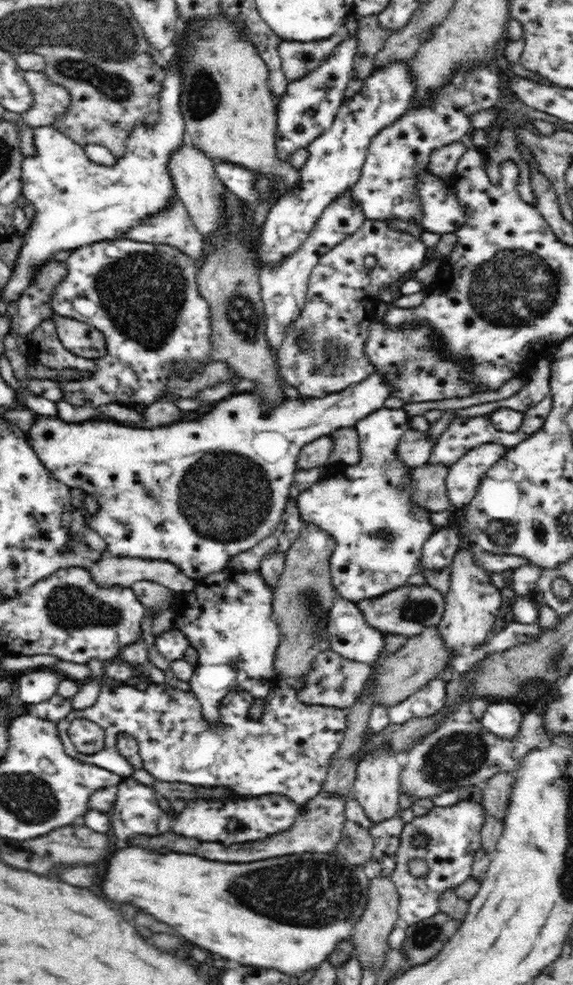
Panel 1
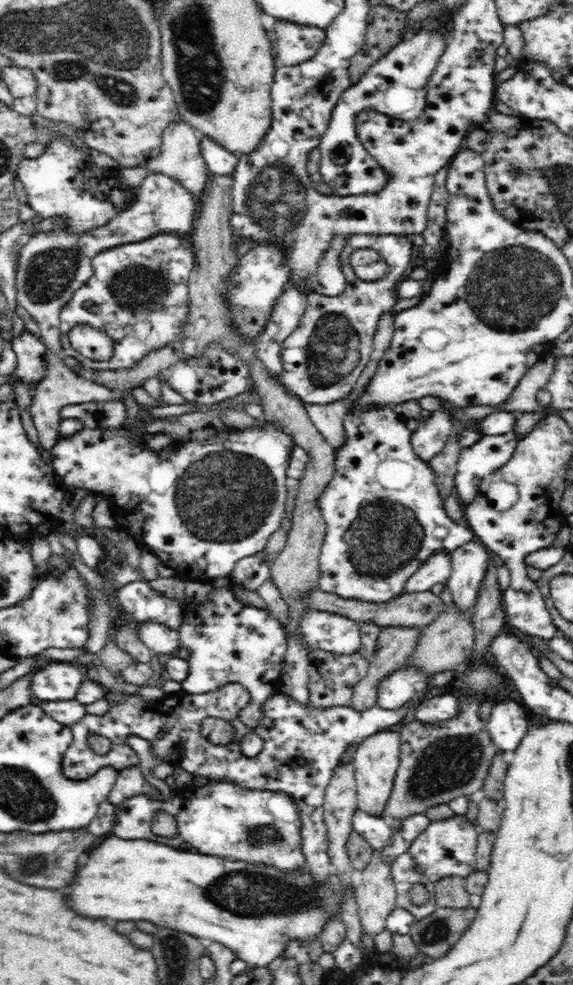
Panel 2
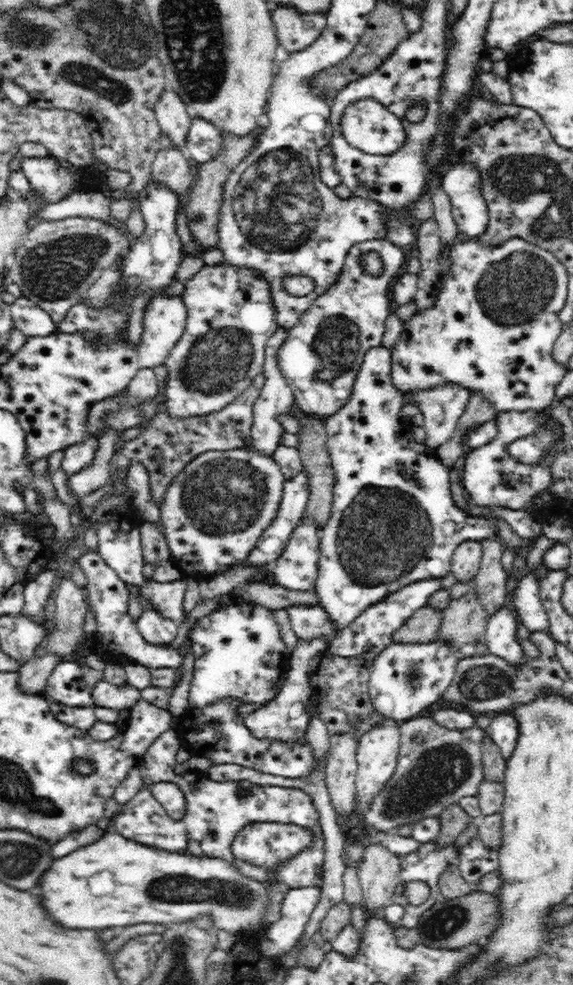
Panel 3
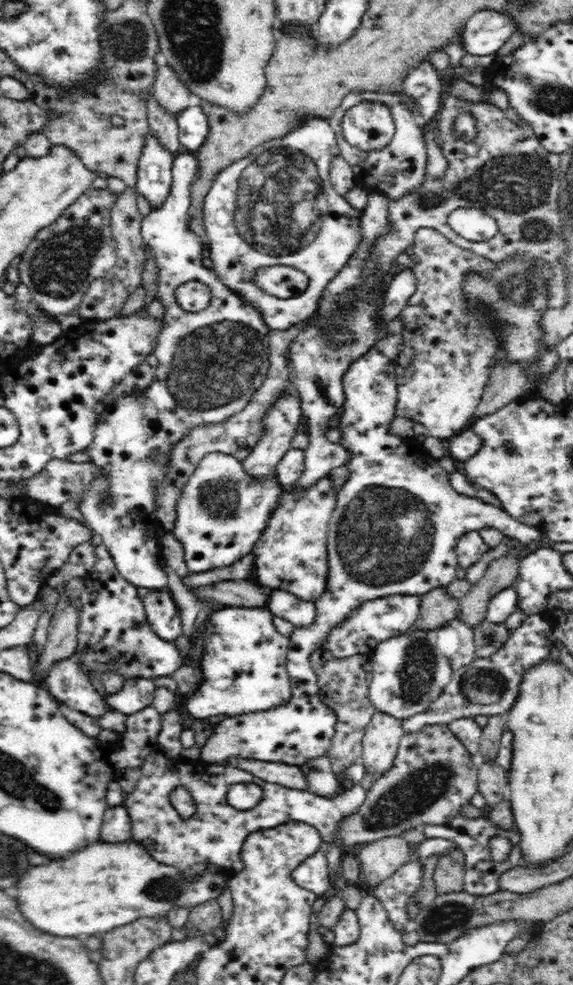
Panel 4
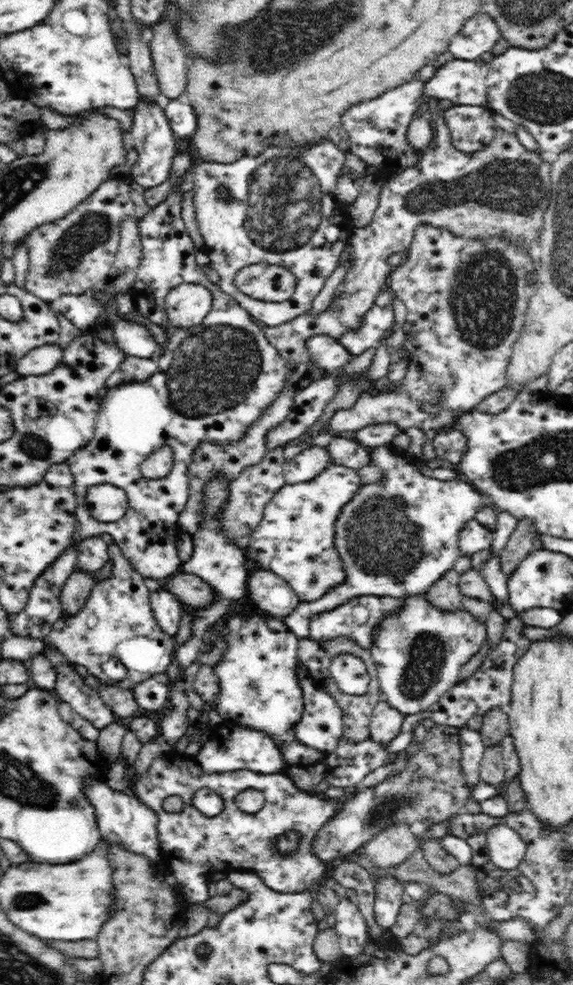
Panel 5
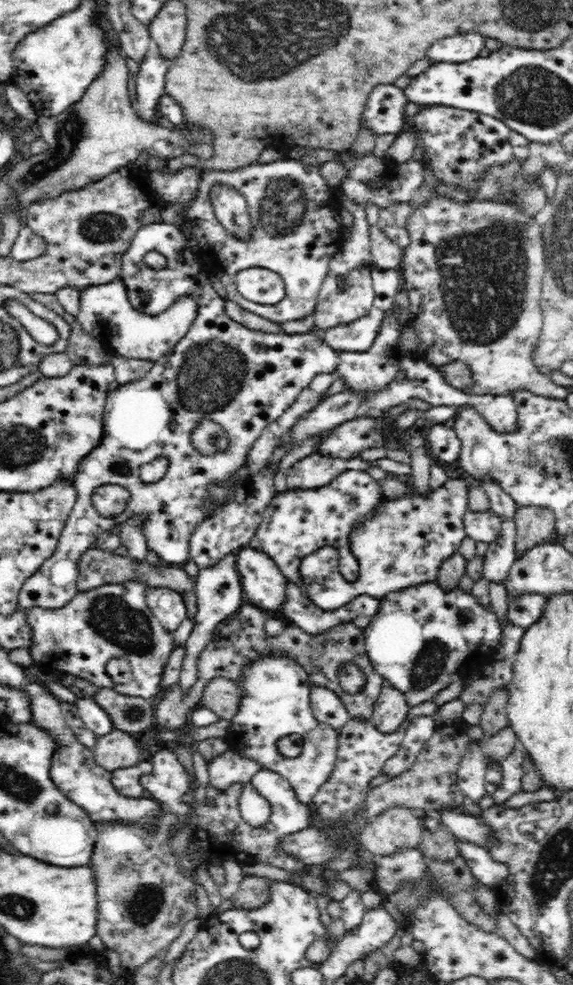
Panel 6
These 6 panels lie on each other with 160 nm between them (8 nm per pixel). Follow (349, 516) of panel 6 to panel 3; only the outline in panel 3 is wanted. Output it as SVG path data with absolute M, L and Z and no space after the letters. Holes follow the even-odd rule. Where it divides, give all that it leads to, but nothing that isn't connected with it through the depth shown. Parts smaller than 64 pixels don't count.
M302 518L272 568L273 584L294 592L315 588L319 573L319 533L312 518Z

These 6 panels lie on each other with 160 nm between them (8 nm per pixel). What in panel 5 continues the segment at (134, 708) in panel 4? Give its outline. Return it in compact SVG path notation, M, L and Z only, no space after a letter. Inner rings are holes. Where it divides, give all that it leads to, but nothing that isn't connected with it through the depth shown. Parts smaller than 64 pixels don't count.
M166 673L155 674L147 681L139 682L132 689L132 695L134 695L134 701L136 701L138 709L142 711L160 710L169 700L171 685L168 683Z

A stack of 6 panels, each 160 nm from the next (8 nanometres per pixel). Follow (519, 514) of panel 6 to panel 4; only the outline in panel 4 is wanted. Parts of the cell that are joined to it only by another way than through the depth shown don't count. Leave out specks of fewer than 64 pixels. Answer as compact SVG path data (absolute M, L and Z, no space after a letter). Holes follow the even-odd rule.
M514 544L509 545L507 556L491 560L483 577L458 599L460 612L456 618L463 620L472 630L486 620L490 599L501 590L513 586L519 573L518 554Z

